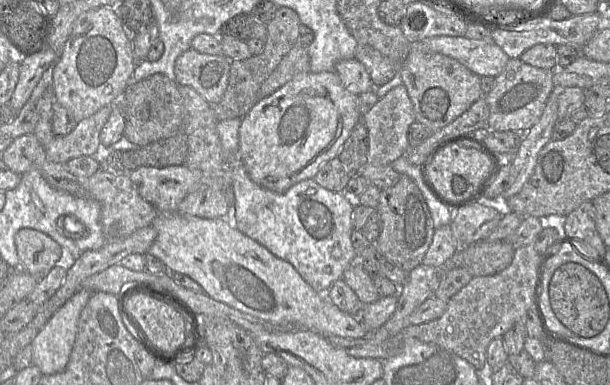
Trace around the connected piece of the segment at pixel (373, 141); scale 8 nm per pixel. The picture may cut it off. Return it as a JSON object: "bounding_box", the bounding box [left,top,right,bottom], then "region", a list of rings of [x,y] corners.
{"bounding_box":[362,84,415,165],"region":[[[401,84],[391,89],[384,97],[362,116],[368,130],[368,163],[373,165],[390,165],[409,149],[408,129],[415,121],[412,102],[407,88]]]}

